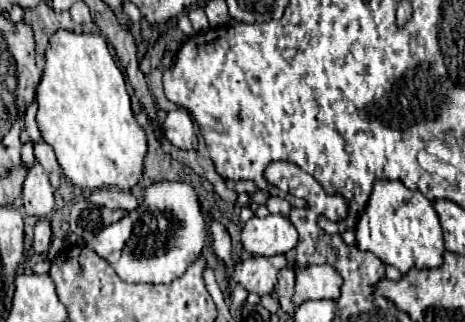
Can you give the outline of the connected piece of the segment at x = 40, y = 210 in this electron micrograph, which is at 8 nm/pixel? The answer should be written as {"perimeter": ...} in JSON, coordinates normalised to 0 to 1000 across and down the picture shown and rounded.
{"perimeter":[[[71,509],[58,534],[49,571],[49,640],[62,671],[97,677],[114,658],[114,584],[105,571],[105,547],[84,509]]]}

